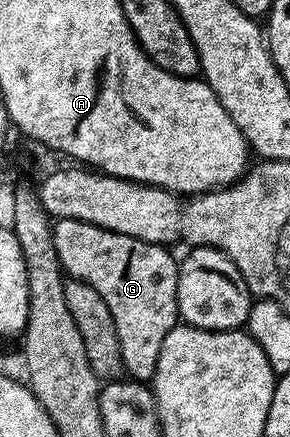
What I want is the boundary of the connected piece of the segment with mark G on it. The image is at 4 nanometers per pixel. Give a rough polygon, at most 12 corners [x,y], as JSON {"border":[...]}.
{"border":[[111,230],[54,240],[61,267],[112,310],[123,369],[149,381],[180,320],[178,264]]}

